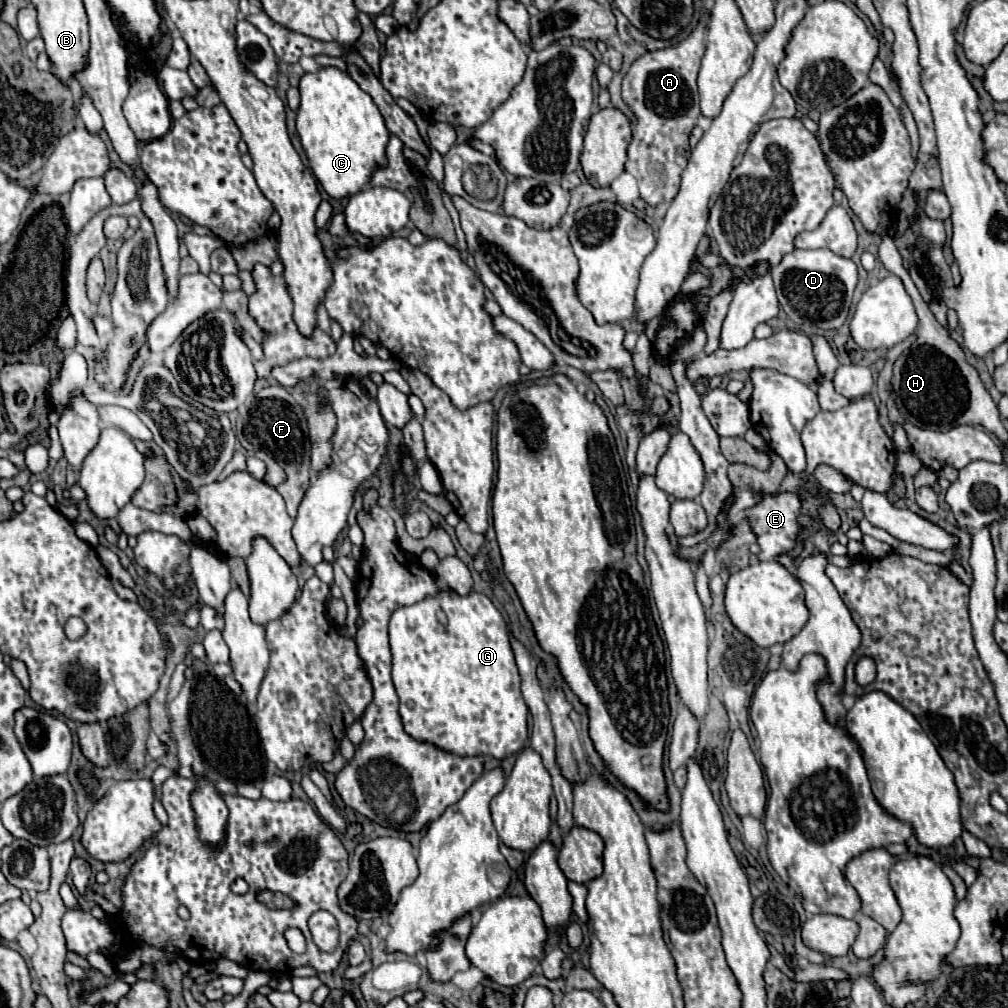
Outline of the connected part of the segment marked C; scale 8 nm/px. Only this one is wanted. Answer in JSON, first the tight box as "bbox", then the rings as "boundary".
{"bbox":[297,66,391,198],"boundary":[[[333,66],[321,68],[319,72],[303,74],[299,82],[299,92],[301,92],[301,104],[297,110],[297,132],[317,182],[333,198],[343,198],[359,192],[371,178],[373,168],[377,164],[385,164],[385,144],[391,132],[387,130],[379,108],[375,106],[373,98],[365,90],[361,90],[357,82],[353,82],[343,70],[337,70]]]}

